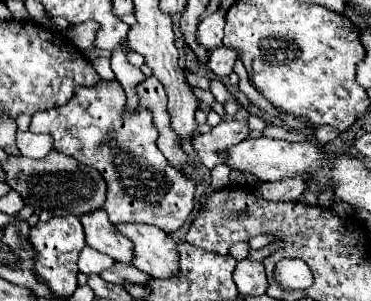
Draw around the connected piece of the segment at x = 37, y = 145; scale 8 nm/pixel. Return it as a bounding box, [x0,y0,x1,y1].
[17,130,53,158]

